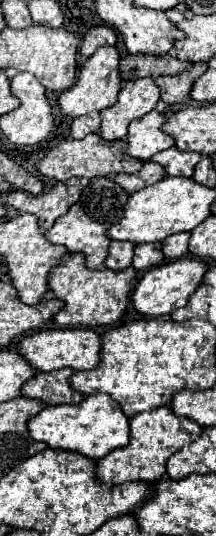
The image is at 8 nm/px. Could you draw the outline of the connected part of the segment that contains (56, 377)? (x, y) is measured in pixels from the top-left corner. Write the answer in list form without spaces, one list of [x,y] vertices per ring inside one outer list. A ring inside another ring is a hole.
[[[60,369],[52,373],[36,373],[30,381],[22,385],[22,395],[28,399],[38,399],[46,405],[76,405],[82,403],[84,395],[74,391],[68,383],[72,369]]]

